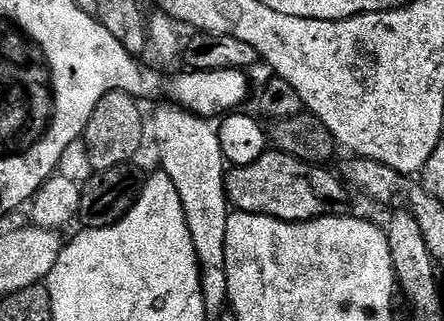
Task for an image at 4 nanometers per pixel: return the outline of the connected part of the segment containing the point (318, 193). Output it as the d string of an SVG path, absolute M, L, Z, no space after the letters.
M271 149L253 165L231 167L226 172L227 201L235 211L268 215L286 223L308 223L324 215L341 215L348 210L349 196L343 183L326 166L302 163L281 150Z

